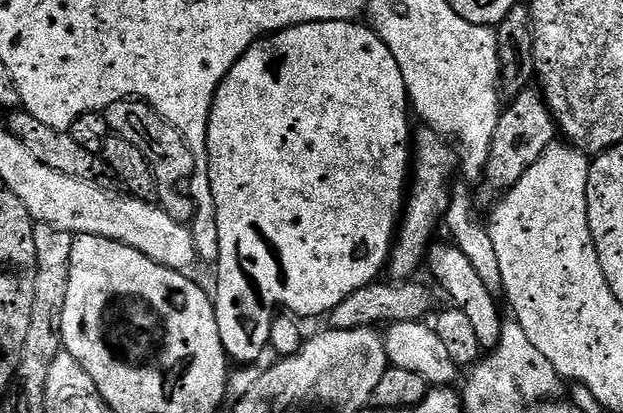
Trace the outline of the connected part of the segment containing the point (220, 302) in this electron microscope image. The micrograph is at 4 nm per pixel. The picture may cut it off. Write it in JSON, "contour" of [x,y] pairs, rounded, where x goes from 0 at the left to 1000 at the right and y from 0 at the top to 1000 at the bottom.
{"contour":[[[515,51],[514,56],[485,56],[475,65],[459,65],[456,75],[445,75],[438,85],[427,87],[411,99],[395,128],[374,157],[374,167],[368,167],[368,177],[355,196],[355,206],[345,228],[342,245],[342,264],[335,283],[335,312],[332,315],[332,397],[335,400],[335,448],[342,458],[342,487],[348,496],[348,554],[355,574],[355,603],[352,605],[352,634],[348,654],[352,668],[345,676],[345,705],[342,702],[342,731],[345,755],[348,758],[348,797],[355,797],[355,826],[358,840],[364,850],[366,872],[376,874],[384,884],[408,881],[408,869],[416,869],[432,840],[432,806],[435,789],[441,775],[445,755],[453,748],[456,755],[465,758],[482,775],[506,772],[510,763],[518,768],[530,765],[531,753],[541,738],[547,738],[547,729],[554,729],[554,719],[560,719],[560,709],[573,709],[573,700],[579,700],[586,690],[604,683],[610,673],[608,666],[623,644],[628,625],[628,603],[637,576],[637,552],[644,538],[647,504],[650,499],[650,465],[657,453],[657,397],[663,385],[663,308],[653,300],[653,269],[657,278],[657,242],[653,237],[653,218],[650,215],[650,186],[644,186],[644,157],[637,157],[637,148],[631,148],[631,128],[624,128],[624,119],[618,109],[618,99],[612,99],[612,90],[594,63],[584,61],[576,51]]]}

